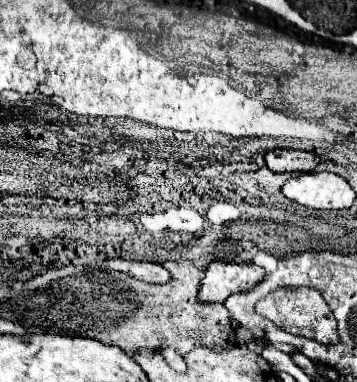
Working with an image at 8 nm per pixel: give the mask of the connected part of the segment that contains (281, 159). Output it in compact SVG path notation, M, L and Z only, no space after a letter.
M273 149L273 151L265 153L265 163L275 173L287 173L287 171L311 173L311 171L315 171L319 157L315 153L307 153L307 151Z

